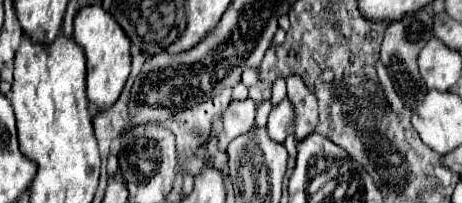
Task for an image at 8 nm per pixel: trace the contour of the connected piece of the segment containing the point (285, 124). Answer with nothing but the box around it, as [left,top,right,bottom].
[267,99,295,143]

